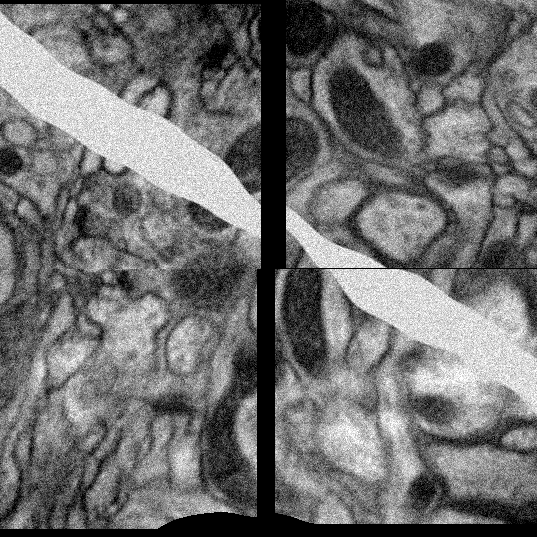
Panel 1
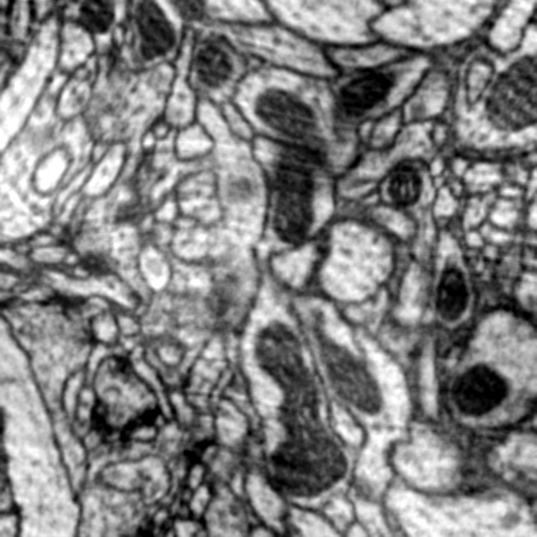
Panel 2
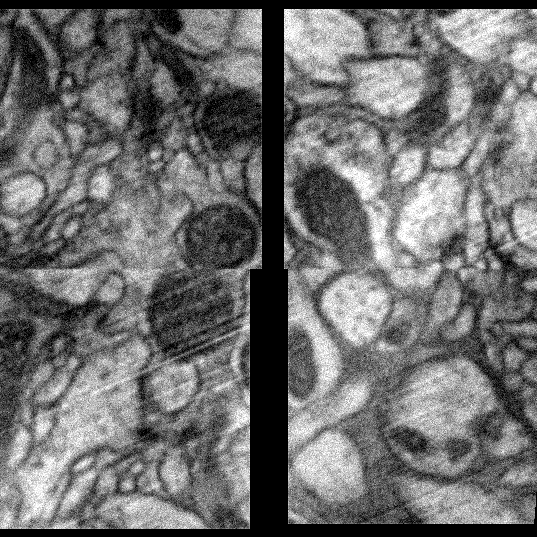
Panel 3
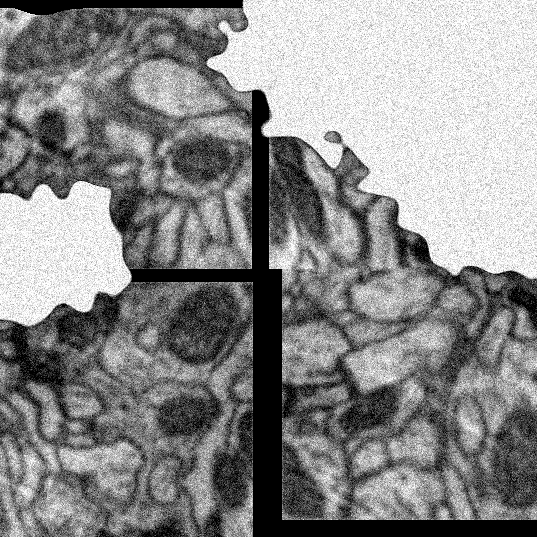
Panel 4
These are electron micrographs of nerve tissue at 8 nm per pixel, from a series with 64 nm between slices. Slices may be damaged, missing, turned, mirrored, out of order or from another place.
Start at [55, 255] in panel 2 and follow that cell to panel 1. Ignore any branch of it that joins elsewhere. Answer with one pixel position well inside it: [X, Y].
[63, 239]

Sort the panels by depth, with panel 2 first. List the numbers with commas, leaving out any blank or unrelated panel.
2, 4, 1, 3

